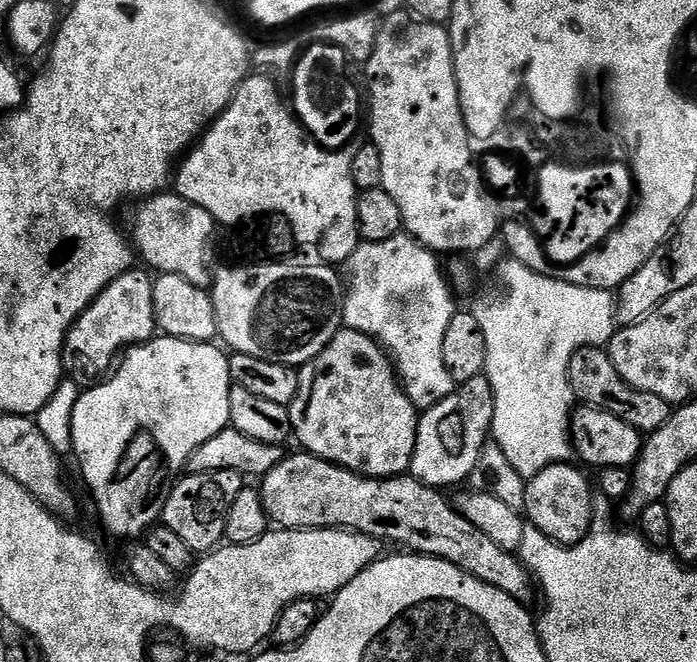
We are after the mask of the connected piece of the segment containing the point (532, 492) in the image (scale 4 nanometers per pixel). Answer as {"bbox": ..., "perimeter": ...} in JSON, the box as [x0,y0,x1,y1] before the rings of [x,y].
{"bbox":[524,463,594,545],"perimeter":[[[571,463],[551,464],[549,468],[542,470],[537,476],[531,477],[527,481],[528,489],[526,490],[526,502],[524,503],[527,523],[535,531],[546,534],[546,538],[566,545],[582,542],[594,528],[594,519],[592,520],[593,481],[591,484],[578,469],[572,467]]]}

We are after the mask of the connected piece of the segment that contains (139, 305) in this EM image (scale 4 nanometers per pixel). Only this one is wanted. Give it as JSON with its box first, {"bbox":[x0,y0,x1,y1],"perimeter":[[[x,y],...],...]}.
{"bbox":[64,270,157,381],"perimeter":[[[129,270],[114,278],[114,282],[106,286],[103,294],[76,319],[74,326],[68,331],[68,343],[64,346],[64,363],[67,371],[77,381],[95,381],[99,372],[107,373],[113,367],[122,350],[129,346],[145,344],[157,335],[154,280],[151,275],[147,276],[147,271],[136,271]]]}

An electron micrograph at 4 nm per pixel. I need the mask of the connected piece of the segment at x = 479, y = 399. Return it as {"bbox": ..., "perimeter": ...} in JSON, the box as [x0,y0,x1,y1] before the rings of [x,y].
{"bbox":[410,374,494,490],"perimeter":[[[483,374],[470,378],[465,384],[459,385],[455,392],[449,394],[446,399],[438,402],[432,408],[423,409],[418,426],[418,438],[414,446],[410,475],[432,488],[448,490],[452,484],[452,440],[476,440],[479,436],[487,437],[492,430],[493,418],[494,390],[490,386],[488,377]]]}

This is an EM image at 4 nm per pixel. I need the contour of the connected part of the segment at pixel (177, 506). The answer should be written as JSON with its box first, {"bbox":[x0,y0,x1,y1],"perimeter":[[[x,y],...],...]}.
{"bbox":[162,470,246,554],"perimeter":[[[218,470],[202,474],[188,474],[176,481],[162,517],[163,527],[174,530],[193,554],[207,554],[224,540],[226,522],[234,498],[246,487],[245,477],[234,470]]]}

